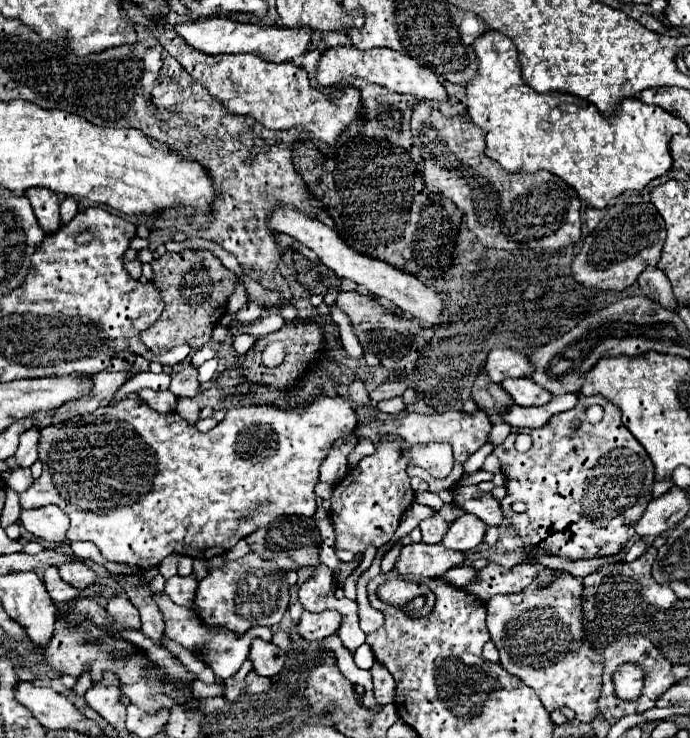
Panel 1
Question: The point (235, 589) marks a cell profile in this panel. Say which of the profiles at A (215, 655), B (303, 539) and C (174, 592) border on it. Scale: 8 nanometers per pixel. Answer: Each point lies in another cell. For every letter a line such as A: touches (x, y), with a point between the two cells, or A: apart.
A: touches (225, 627)
B: touches (269, 560)
C: touches (195, 594)

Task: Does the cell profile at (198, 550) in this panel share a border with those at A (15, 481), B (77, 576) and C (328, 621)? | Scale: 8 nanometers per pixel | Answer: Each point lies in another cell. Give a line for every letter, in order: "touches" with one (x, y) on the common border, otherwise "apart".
A: touches (27, 487)
B: apart
C: apart

